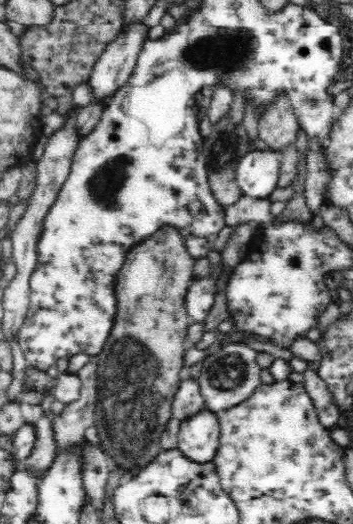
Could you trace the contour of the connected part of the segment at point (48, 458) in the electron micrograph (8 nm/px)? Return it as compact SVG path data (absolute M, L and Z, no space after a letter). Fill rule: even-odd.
M42 416L35 424L35 433L37 433L37 442L31 455L23 462L17 464L17 471L28 472L41 480L45 471L52 466L58 455L57 445L54 438L52 427L52 416Z

